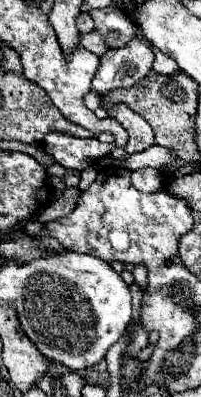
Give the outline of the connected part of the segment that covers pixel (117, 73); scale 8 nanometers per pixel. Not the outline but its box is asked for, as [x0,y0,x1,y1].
[92,38,154,92]

